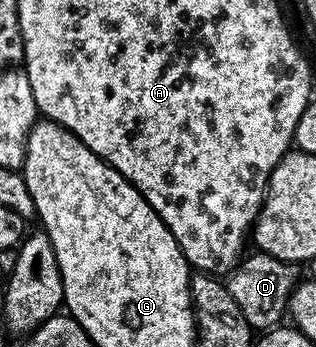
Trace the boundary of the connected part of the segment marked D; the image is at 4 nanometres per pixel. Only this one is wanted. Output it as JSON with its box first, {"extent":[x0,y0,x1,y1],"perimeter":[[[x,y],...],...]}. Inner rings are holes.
{"extent":[225,250,300,330],"perimeter":[[[255,250],[244,255],[233,271],[226,273],[225,283],[229,294],[237,302],[241,314],[245,314],[245,322],[253,330],[270,330],[284,319],[291,303],[291,292],[300,283],[299,268],[285,260],[278,260],[269,254]]]}

